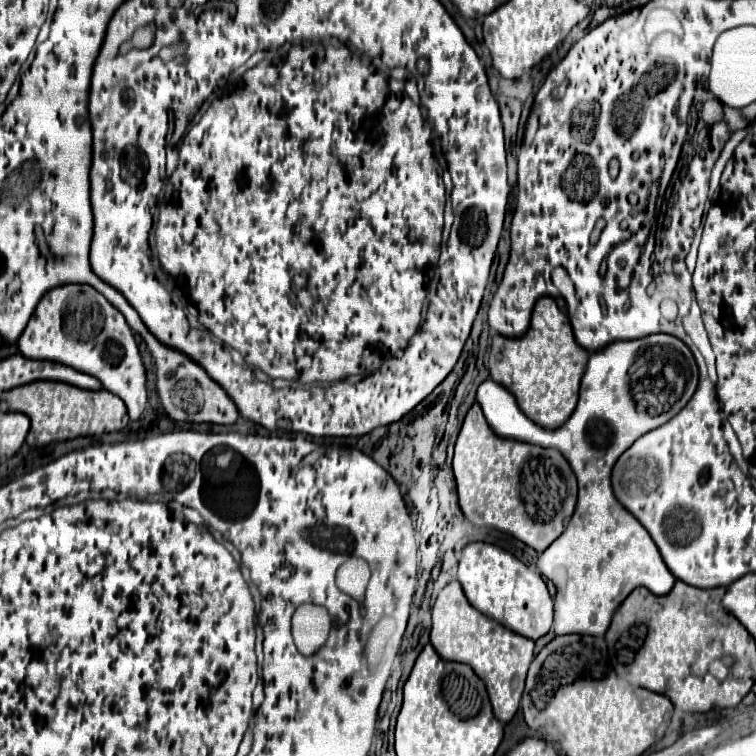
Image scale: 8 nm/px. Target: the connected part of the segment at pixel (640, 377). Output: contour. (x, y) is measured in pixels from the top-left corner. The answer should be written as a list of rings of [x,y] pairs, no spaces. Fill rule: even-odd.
[[[652,334],[640,340],[626,340],[626,342],[612,342],[606,348],[594,352],[588,360],[588,368],[581,380],[578,406],[574,414],[556,430],[546,430],[530,422],[518,408],[514,396],[506,392],[494,380],[486,380],[478,386],[476,402],[482,406],[482,412],[494,430],[496,436],[514,438],[518,442],[536,444],[542,448],[556,448],[566,456],[570,462],[576,478],[578,478],[578,504],[572,520],[568,522],[566,530],[538,556],[538,570],[550,582],[554,582],[558,594],[554,604],[554,632],[556,636],[562,634],[588,634],[588,636],[604,636],[606,628],[610,626],[614,610],[624,602],[624,598],[638,586],[648,588],[650,592],[666,594],[676,578],[666,568],[656,544],[652,542],[646,528],[616,500],[610,484],[612,466],[620,458],[624,450],[628,450],[640,436],[646,432],[666,424],[674,418],[692,398],[698,386],[698,366],[690,352],[690,348],[670,334]]]

